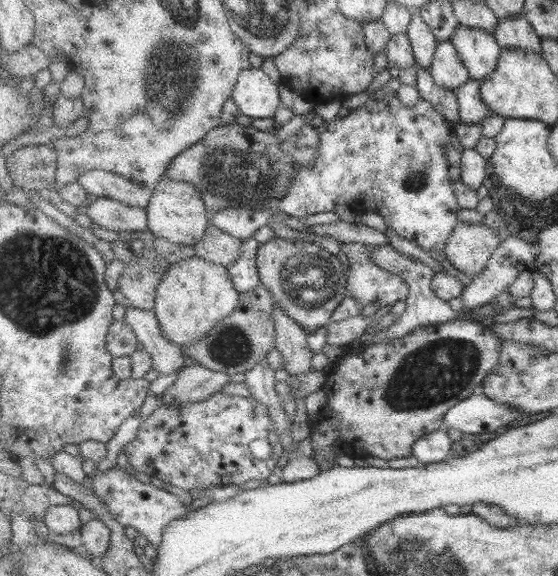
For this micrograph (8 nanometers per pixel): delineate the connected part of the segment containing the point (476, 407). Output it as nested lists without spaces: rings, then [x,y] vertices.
[[[479,391],[446,414],[443,429],[449,431],[454,428],[466,434],[482,434],[496,432],[500,426],[521,420],[525,418],[518,410],[491,400]]]

